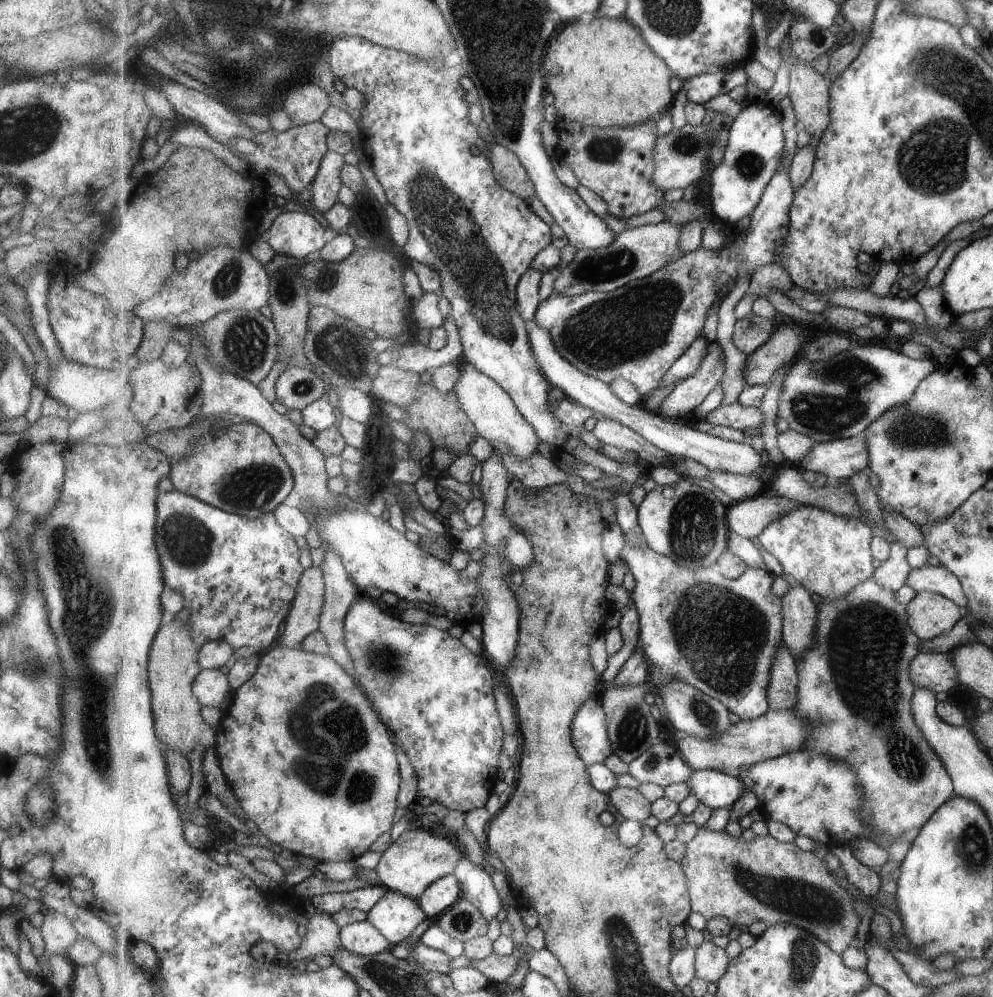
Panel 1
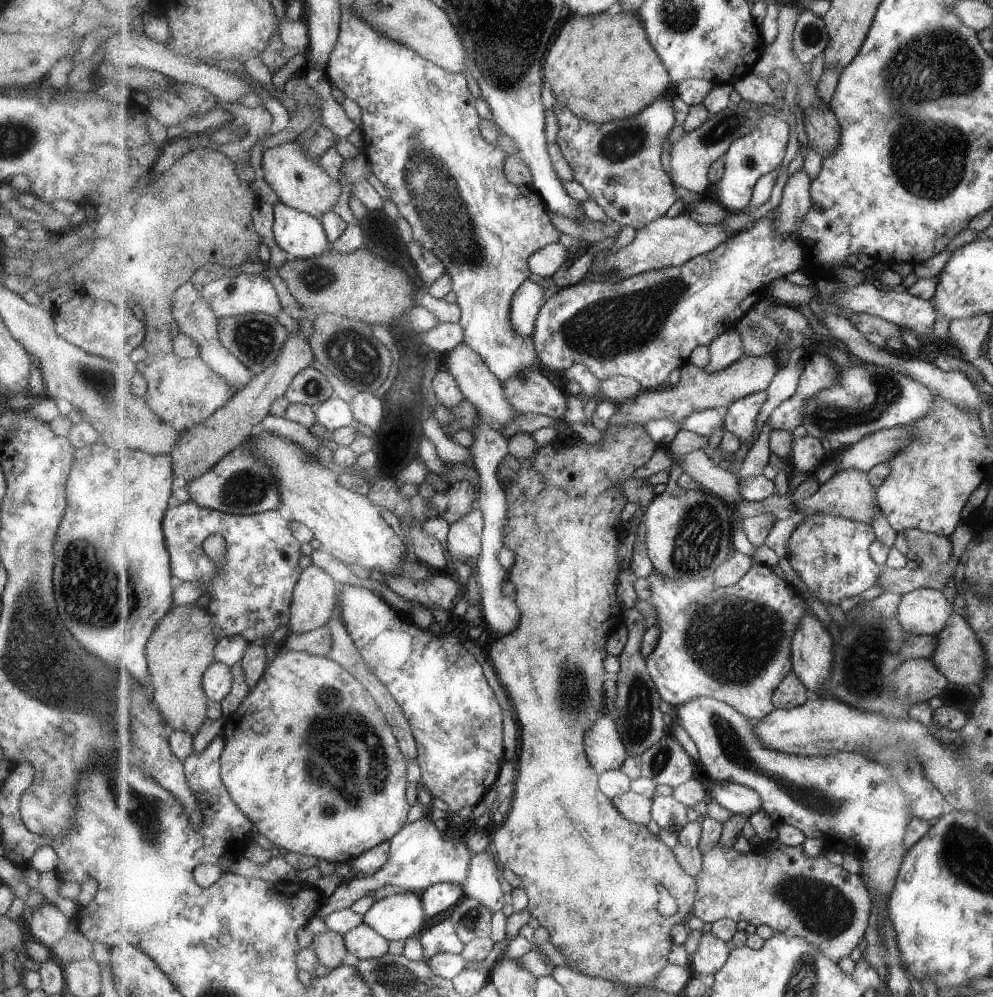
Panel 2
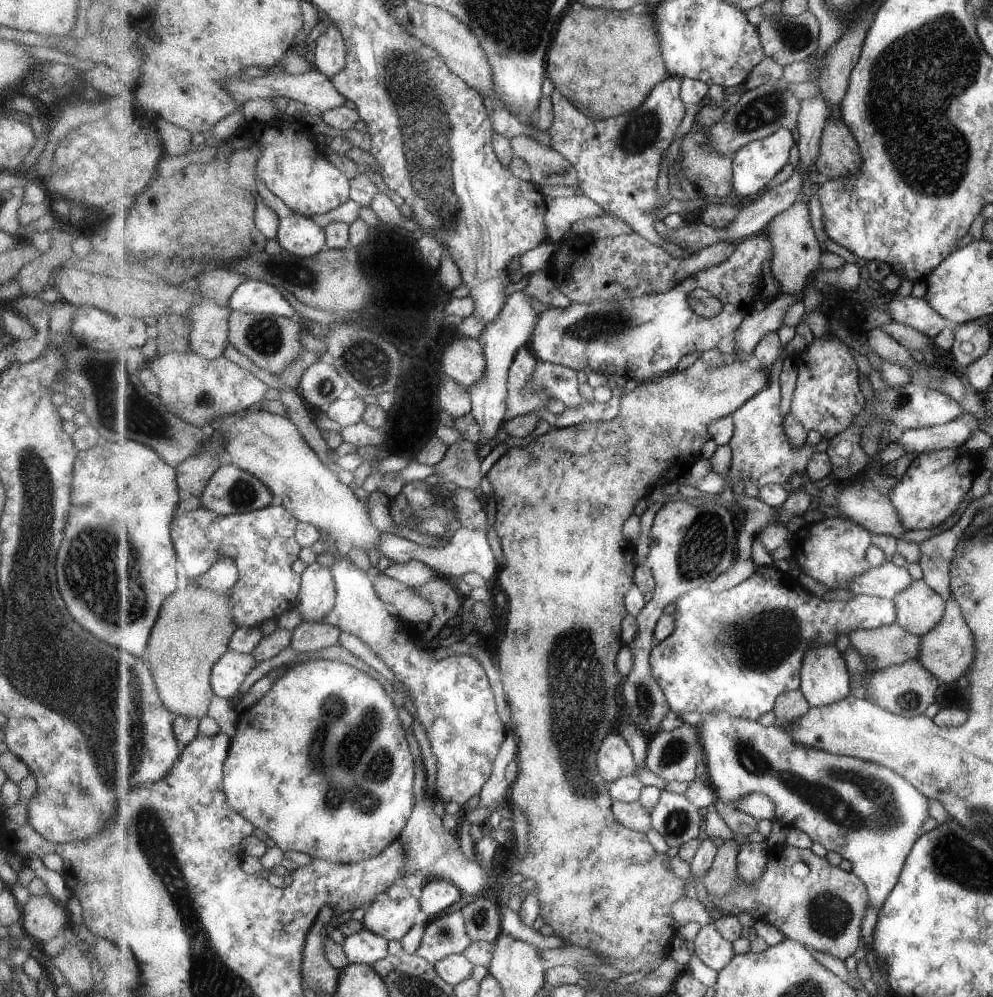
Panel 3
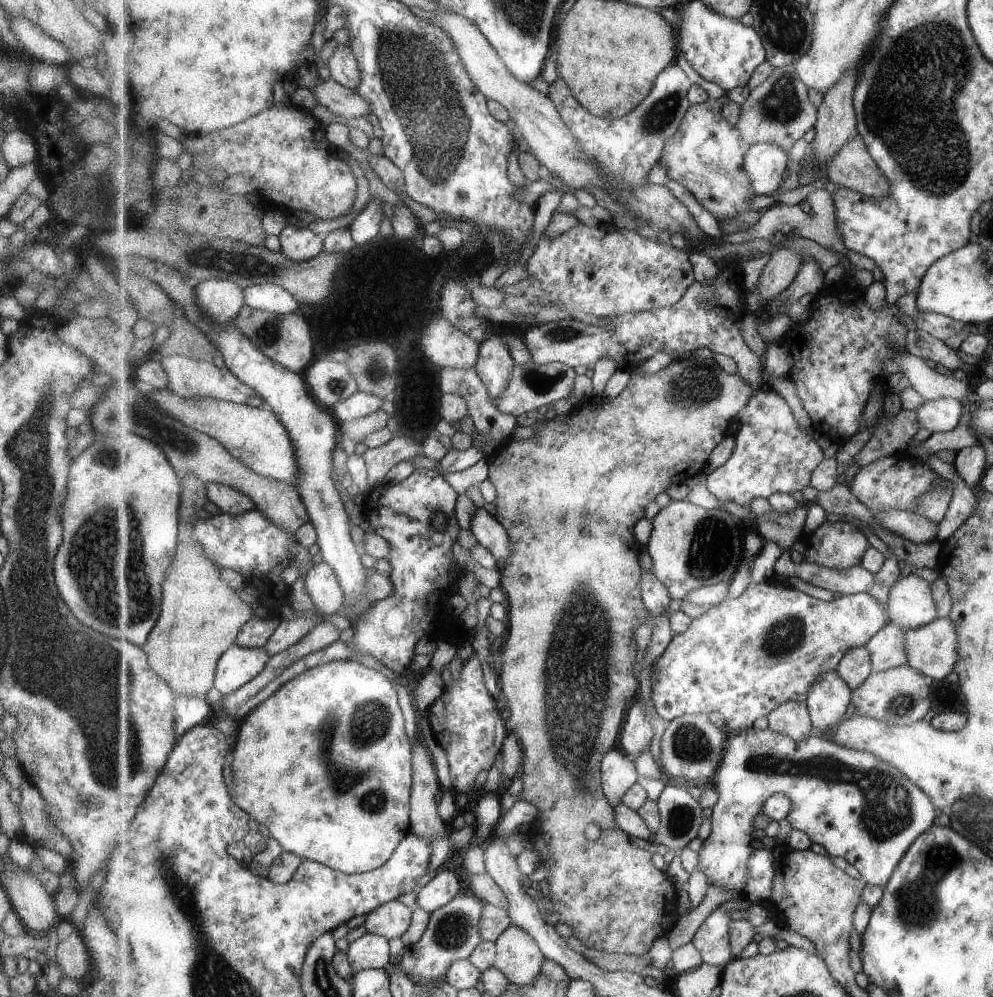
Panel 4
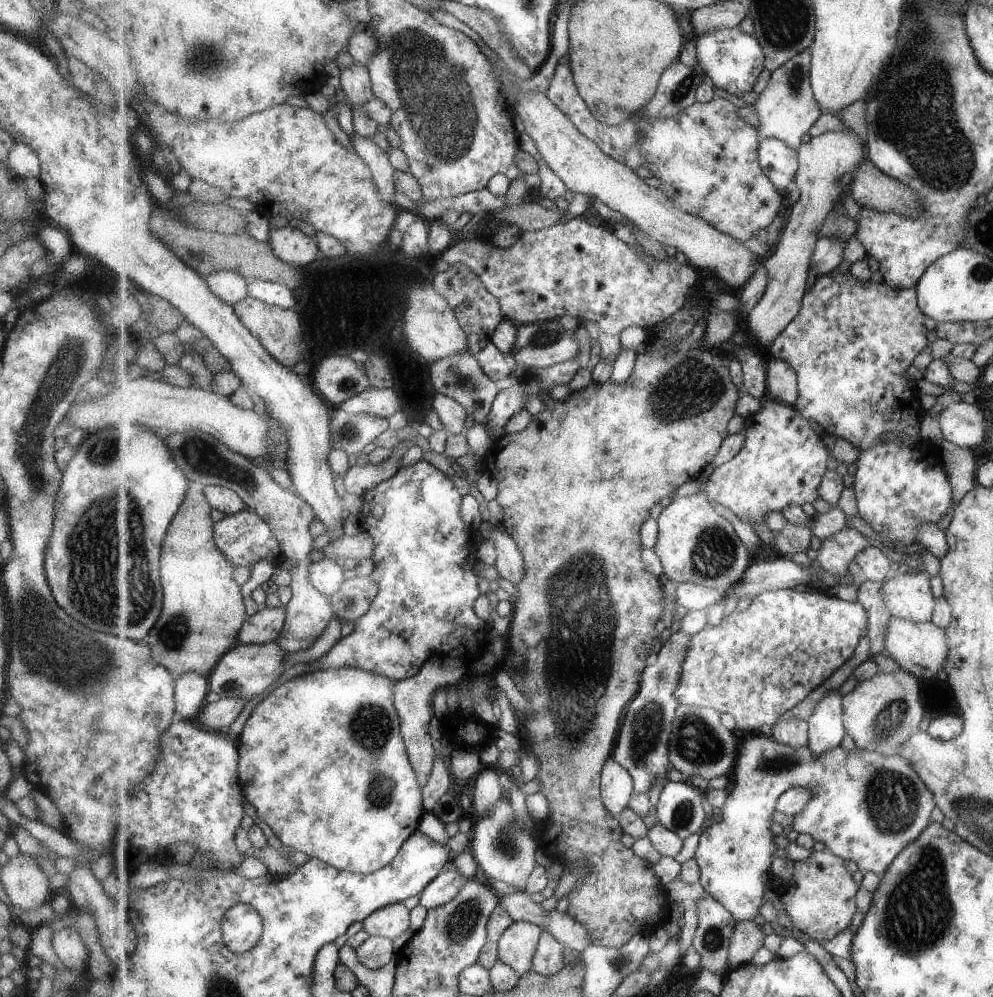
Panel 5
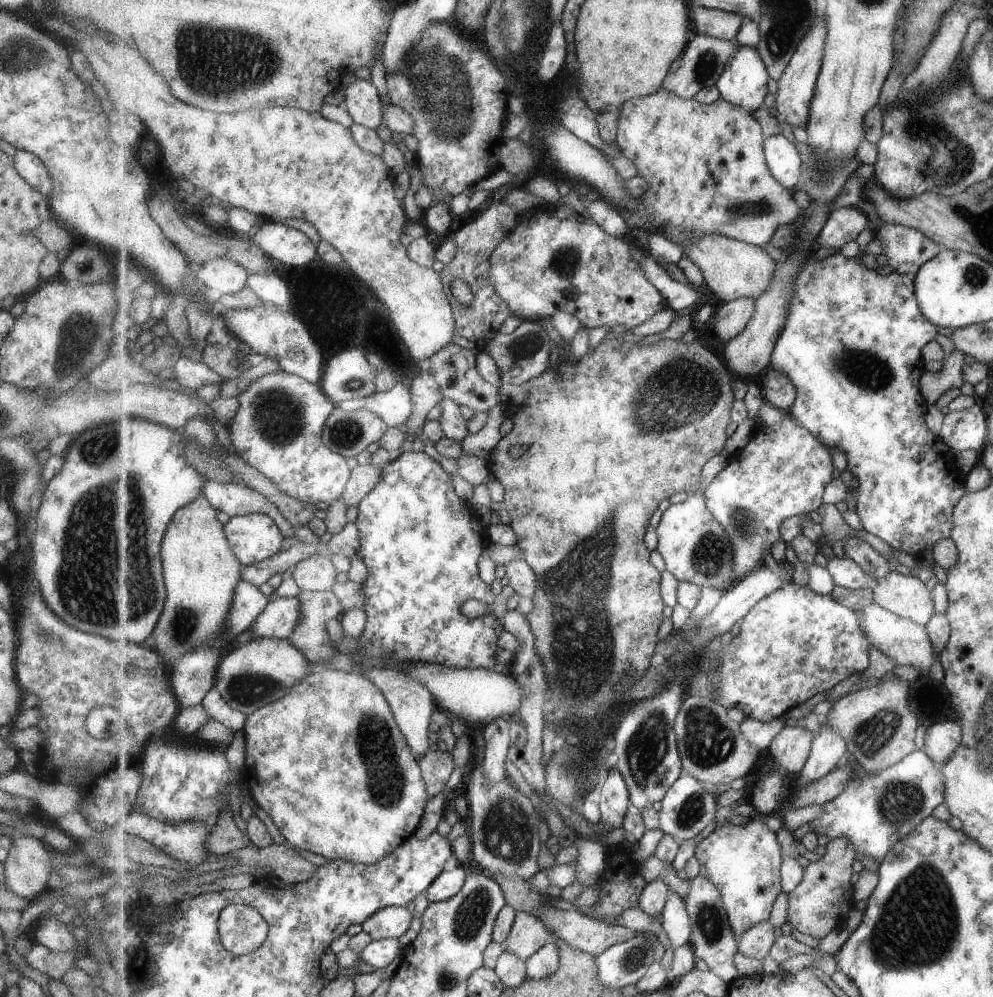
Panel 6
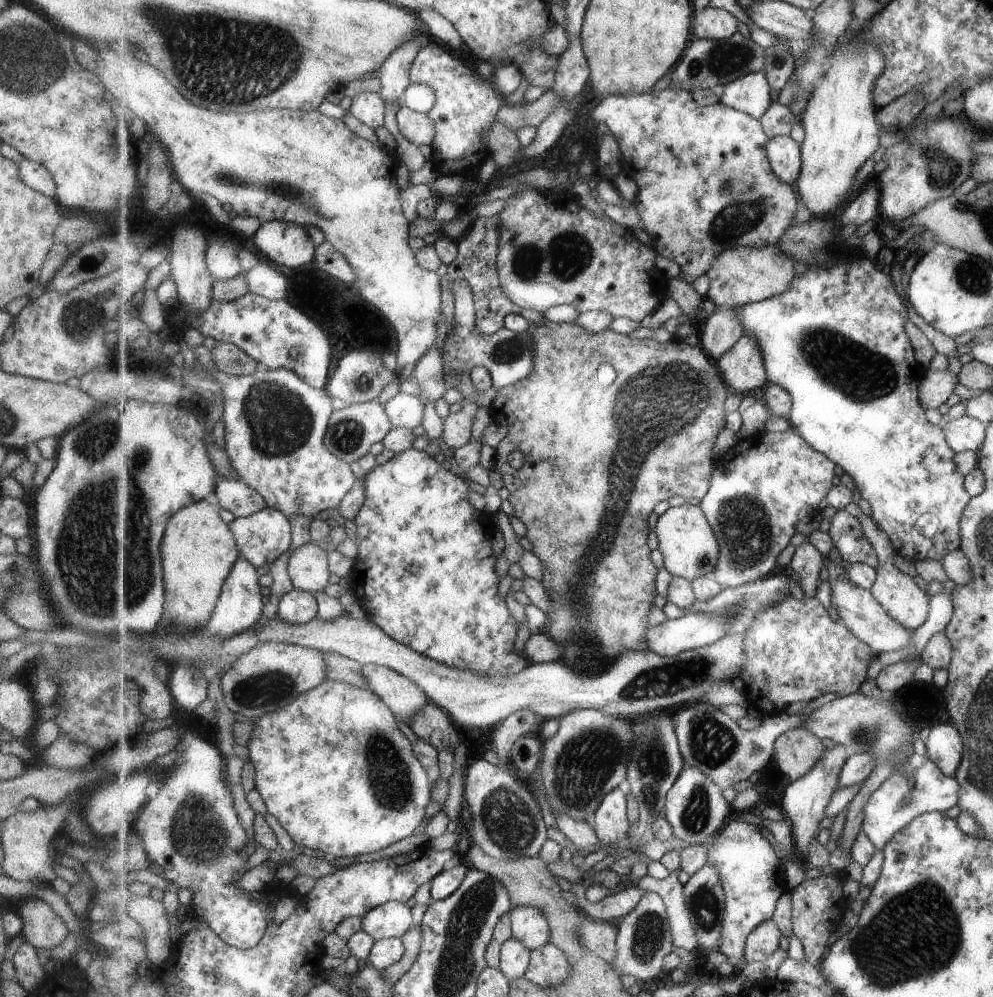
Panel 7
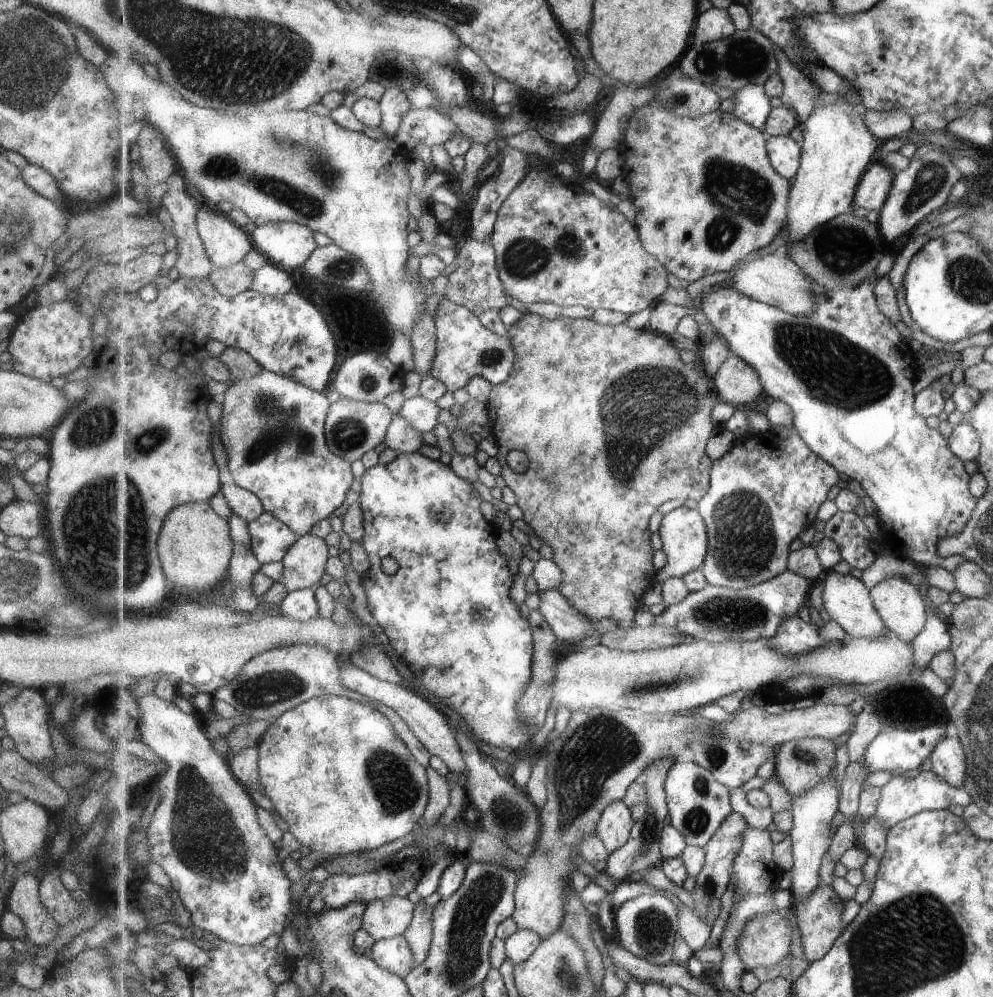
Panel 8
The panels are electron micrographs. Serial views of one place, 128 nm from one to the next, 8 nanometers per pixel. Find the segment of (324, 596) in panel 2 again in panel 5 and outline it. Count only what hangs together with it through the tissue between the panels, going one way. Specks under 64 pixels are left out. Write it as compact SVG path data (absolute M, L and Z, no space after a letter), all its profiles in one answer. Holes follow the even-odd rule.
M325 557L311 566L310 580L317 591L332 600L346 582L345 570L338 561Z

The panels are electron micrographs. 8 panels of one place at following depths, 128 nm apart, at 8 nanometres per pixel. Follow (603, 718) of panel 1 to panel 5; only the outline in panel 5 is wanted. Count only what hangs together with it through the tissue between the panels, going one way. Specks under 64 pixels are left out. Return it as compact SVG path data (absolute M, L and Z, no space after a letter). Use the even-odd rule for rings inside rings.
M609 758L602 771L602 800L617 818L630 805L634 796L634 779L615 758Z

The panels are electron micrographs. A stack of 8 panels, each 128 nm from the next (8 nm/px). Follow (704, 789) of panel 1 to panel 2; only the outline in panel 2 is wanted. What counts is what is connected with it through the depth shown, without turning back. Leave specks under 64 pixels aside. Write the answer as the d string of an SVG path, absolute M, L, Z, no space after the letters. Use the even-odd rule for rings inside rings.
M709 779L709 799L719 802L735 815L746 816L749 819L750 816L763 811L763 800L756 790L736 782L715 782Z

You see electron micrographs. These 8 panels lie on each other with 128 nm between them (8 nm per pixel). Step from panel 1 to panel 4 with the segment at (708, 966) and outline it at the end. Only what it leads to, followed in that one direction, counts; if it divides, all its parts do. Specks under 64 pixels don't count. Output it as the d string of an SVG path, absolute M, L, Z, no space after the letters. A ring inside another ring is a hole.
M719 907L707 916L695 933L692 943L701 952L705 963L724 967L734 957L730 941L731 922L728 912Z

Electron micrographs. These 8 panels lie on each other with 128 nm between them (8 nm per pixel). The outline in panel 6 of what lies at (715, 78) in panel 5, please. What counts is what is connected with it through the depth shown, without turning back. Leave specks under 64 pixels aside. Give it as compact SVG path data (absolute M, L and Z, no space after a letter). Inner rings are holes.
M736 44L732 60L716 83L722 98L750 113L764 107L769 71L757 47Z

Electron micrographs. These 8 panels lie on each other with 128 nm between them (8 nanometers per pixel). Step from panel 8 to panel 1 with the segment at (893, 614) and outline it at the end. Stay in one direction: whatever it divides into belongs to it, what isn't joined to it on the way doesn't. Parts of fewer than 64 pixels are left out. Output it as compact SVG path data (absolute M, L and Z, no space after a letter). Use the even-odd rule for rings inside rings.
M929 591L917 593L905 608L911 630L922 640L937 638L962 620L962 607L958 603Z

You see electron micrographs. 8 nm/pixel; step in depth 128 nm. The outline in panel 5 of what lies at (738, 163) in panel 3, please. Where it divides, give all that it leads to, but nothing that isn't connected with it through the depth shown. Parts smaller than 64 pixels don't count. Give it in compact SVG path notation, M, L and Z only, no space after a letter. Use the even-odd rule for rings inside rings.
M763 139L758 149L758 162L763 173L781 192L795 185L798 173L798 155L785 142L778 139Z

